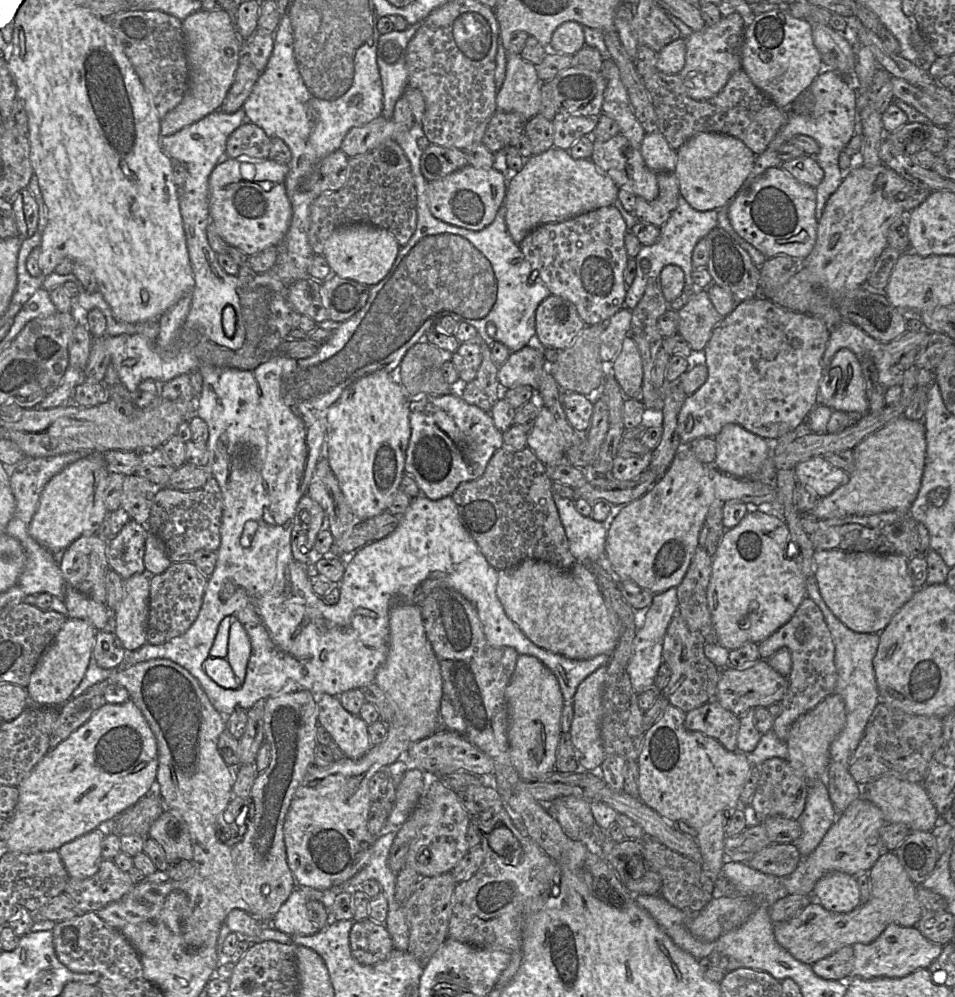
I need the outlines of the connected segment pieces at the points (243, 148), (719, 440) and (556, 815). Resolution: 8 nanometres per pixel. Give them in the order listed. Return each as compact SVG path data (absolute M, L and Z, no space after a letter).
M245 120L235 129L226 142L226 153L230 158L246 155L251 158L269 158L271 138L256 124Z
M734 423L723 426L714 437L714 465L725 474L739 479L752 479L770 455L769 442Z
M574 796L560 797L552 802L540 802L549 815L561 825L564 833L572 840L592 843L592 828L595 823L590 802Z

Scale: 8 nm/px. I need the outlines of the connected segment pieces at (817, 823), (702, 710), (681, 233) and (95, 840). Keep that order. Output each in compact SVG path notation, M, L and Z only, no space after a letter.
M826 778L820 779L809 788L804 812L797 820L802 834L793 844L802 857L819 846L838 815L829 797Z
M716 700L686 713L685 727L719 741L729 752L736 752L740 718L724 709Z
M680 194L677 207L667 221L660 227L658 240L649 246L642 245L636 256L636 275L632 284L627 289L624 306L629 310L636 307L643 297L648 280L659 278L663 267L669 264L677 265L683 270L685 276L683 291L694 292L696 286L692 280L692 272L694 270L692 265L692 252L698 241L717 226L717 219L717 210L698 211L692 208Z
M97 828L57 850L69 877L86 879L98 871L103 859L101 844L106 834L104 828Z

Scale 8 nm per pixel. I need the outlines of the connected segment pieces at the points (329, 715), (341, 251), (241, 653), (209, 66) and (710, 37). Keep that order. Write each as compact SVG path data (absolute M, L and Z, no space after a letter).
M317 696L318 724L331 735L332 740L350 759L360 759L372 747L367 723L348 712L336 696Z
M356 223L338 227L326 240L323 256L335 275L372 286L389 273L400 245L388 230L369 224Z
M226 616L221 621L209 655L226 657L239 686L243 684L251 655L251 643L245 628L236 617Z
M199 7L184 17L182 27L186 39L188 89L182 101L161 119L160 142L161 137L174 134L220 108L233 83L241 56L231 18L223 7Z
M738 12L722 16L714 25L684 38L686 41L685 64L679 72L684 92L694 100L705 100L715 96L727 83L730 76L742 68L741 48L744 40L745 20Z

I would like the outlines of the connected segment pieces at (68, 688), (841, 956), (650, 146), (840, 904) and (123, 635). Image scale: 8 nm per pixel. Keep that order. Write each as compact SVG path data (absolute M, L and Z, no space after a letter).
M67 617L51 644L40 656L27 686L29 697L41 706L61 707L78 687L86 670L96 641L97 629L88 621Z
M845 946L833 954L813 963L814 973L826 980L845 980L849 978L853 970L854 951L853 947Z
M660 131L646 133L640 152L647 167L655 173L674 171L677 152L671 148Z
M840 871L829 872L820 878L810 897L835 913L849 913L861 904L855 877Z
M144 572L125 579L123 598L114 611L115 635L127 652L147 643L150 577Z

